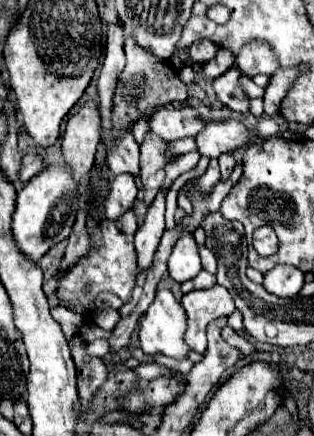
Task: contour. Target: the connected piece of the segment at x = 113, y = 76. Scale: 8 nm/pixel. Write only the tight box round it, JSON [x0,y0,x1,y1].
[98,21,124,123]

